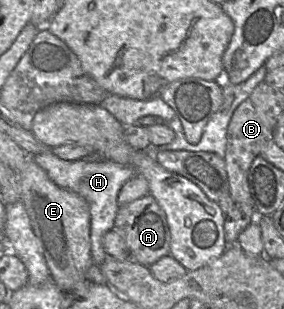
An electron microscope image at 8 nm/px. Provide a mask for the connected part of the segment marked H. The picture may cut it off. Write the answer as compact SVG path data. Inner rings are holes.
M52 151L36 154L32 159L47 173L48 177L60 188L72 191L83 197L90 209L90 239L93 265L86 273L89 282L105 283L99 266L106 259L107 254L102 246L105 233L114 229L115 218L119 208L118 194L123 185L137 175L131 167L111 160L95 159L89 156L80 160L64 160Z

